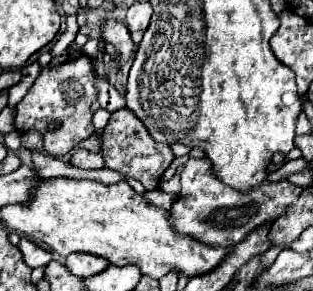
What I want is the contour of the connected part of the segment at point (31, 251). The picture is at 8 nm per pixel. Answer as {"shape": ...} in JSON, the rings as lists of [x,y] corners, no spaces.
{"shape":[[[21,238],[21,242],[19,242],[19,250],[21,250],[21,254],[23,254],[25,264],[31,266],[31,268],[47,266],[49,260],[51,260],[51,252],[49,252],[49,250],[37,246],[35,242],[31,242],[31,240],[27,240],[27,238]]]}

